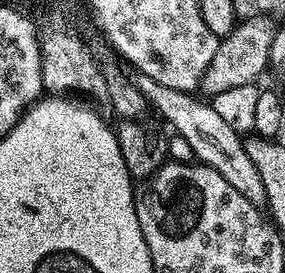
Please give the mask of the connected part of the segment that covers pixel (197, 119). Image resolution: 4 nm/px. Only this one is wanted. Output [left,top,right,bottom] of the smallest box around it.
[130,71,266,205]

